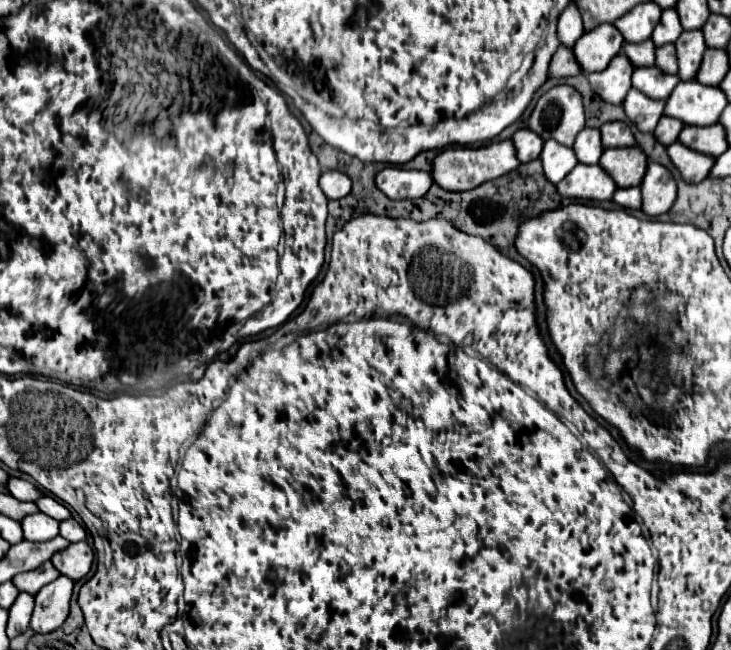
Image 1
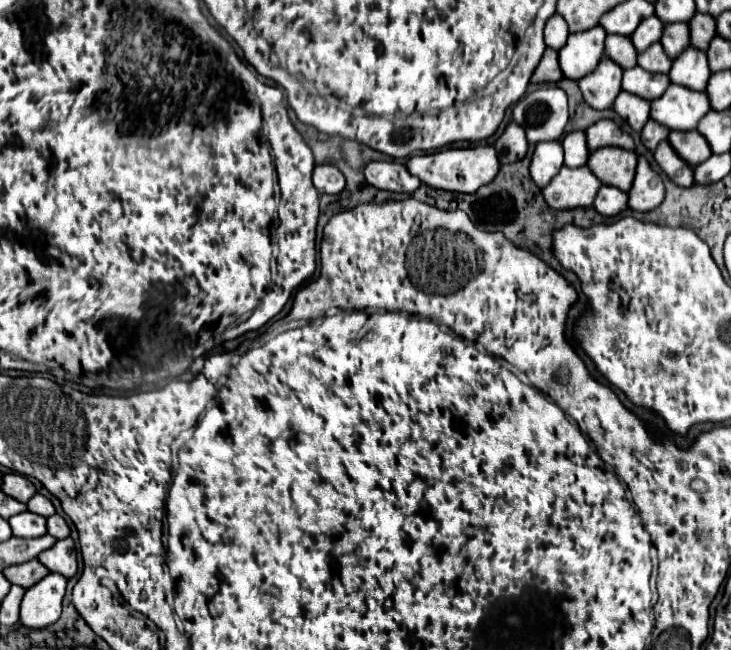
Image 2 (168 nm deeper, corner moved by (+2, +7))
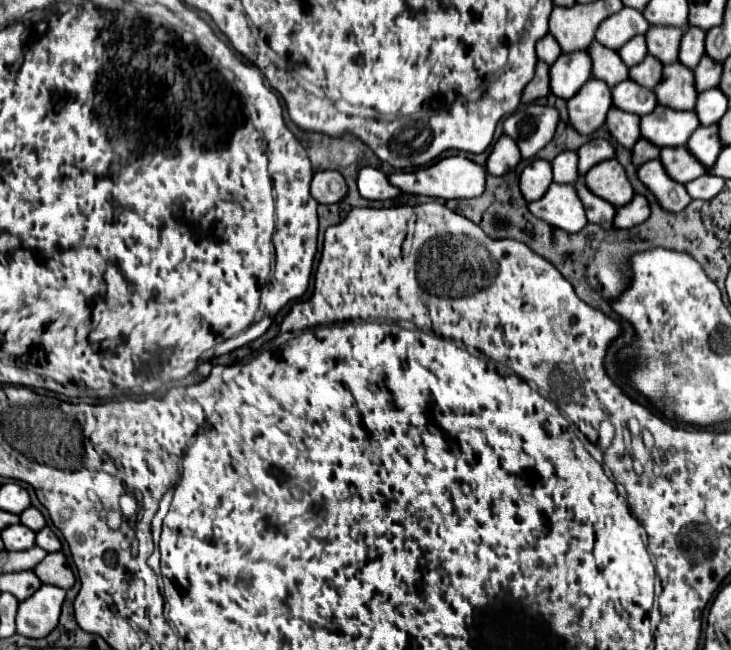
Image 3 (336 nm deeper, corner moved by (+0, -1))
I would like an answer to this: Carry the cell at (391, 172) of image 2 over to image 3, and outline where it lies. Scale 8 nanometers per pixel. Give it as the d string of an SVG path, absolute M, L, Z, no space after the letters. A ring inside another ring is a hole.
M362 167L358 171L358 193L364 199L372 201L384 201L384 199L394 199L400 195L400 191L388 183L386 175L374 167Z

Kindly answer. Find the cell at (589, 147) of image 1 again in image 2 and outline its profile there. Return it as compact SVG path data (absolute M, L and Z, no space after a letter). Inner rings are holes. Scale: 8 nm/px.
M572 131L566 135L566 139L562 139L562 147L566 143L564 149L564 163L568 167L582 167L588 163L590 151L588 151L588 143L586 143L586 133L584 131Z

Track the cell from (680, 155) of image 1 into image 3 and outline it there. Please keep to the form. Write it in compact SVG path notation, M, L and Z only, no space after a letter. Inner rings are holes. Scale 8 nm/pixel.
M648 161L642 167L638 167L638 179L652 191L652 195L656 197L656 201L660 203L660 207L664 211L672 211L672 213L680 213L684 207L688 207L688 203L692 201L690 195L686 193L684 185L672 181L662 163L656 161Z

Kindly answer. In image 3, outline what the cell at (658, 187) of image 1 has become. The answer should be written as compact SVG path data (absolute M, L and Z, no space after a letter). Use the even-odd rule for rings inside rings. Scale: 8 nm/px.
M634 195L634 199L626 207L618 207L614 215L614 227L616 229L632 229L634 225L640 225L648 219L650 207L644 195Z

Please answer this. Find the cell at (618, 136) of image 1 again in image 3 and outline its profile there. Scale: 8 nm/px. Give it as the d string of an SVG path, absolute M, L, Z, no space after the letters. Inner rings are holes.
M592 139L586 145L578 149L578 173L584 177L590 167L594 167L600 161L612 159L614 157L614 147L606 139Z

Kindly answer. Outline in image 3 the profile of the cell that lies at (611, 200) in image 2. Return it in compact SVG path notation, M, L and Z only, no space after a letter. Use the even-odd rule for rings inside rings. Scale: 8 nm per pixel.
M578 179L578 181L574 183L574 189L576 189L576 193L578 193L578 197L580 197L582 205L584 205L588 223L596 223L596 225L600 225L600 227L604 227L604 229L610 229L616 209L614 209L610 203L598 199L592 191L588 191L588 189L584 187L584 181L582 181L582 179Z

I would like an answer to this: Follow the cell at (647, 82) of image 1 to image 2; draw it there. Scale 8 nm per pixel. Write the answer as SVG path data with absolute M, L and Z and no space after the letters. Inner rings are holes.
M638 65L632 69L626 69L624 79L622 79L624 91L630 91L650 101L658 99L666 91L668 85L670 85L670 77L666 73L650 73Z

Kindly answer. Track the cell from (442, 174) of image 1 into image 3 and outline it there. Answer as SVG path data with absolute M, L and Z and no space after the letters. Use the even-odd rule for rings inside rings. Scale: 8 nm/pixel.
M454 155L454 157L440 159L438 163L424 169L396 171L388 177L388 181L394 187L398 187L402 193L414 193L414 195L426 195L426 197L438 197L438 199L470 199L470 197L480 197L484 193L486 169L466 157Z

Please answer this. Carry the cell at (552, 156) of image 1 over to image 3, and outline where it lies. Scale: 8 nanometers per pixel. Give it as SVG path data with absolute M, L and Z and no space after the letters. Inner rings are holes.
M534 159L520 175L520 191L522 197L530 201L538 201L546 189L550 187L550 163L544 159Z

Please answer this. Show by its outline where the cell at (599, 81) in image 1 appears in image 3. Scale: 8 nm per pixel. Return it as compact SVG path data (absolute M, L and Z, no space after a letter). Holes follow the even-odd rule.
M590 79L572 99L568 99L570 125L578 129L580 135L590 135L604 123L610 107L610 87L606 87L606 83L598 83L598 79Z

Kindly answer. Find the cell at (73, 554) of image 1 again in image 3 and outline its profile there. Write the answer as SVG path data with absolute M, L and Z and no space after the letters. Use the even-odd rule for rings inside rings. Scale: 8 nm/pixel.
M62 551L58 553L48 553L38 567L34 567L34 573L42 583L56 585L60 589L70 589L74 585L74 575L70 567L66 565L66 557Z

